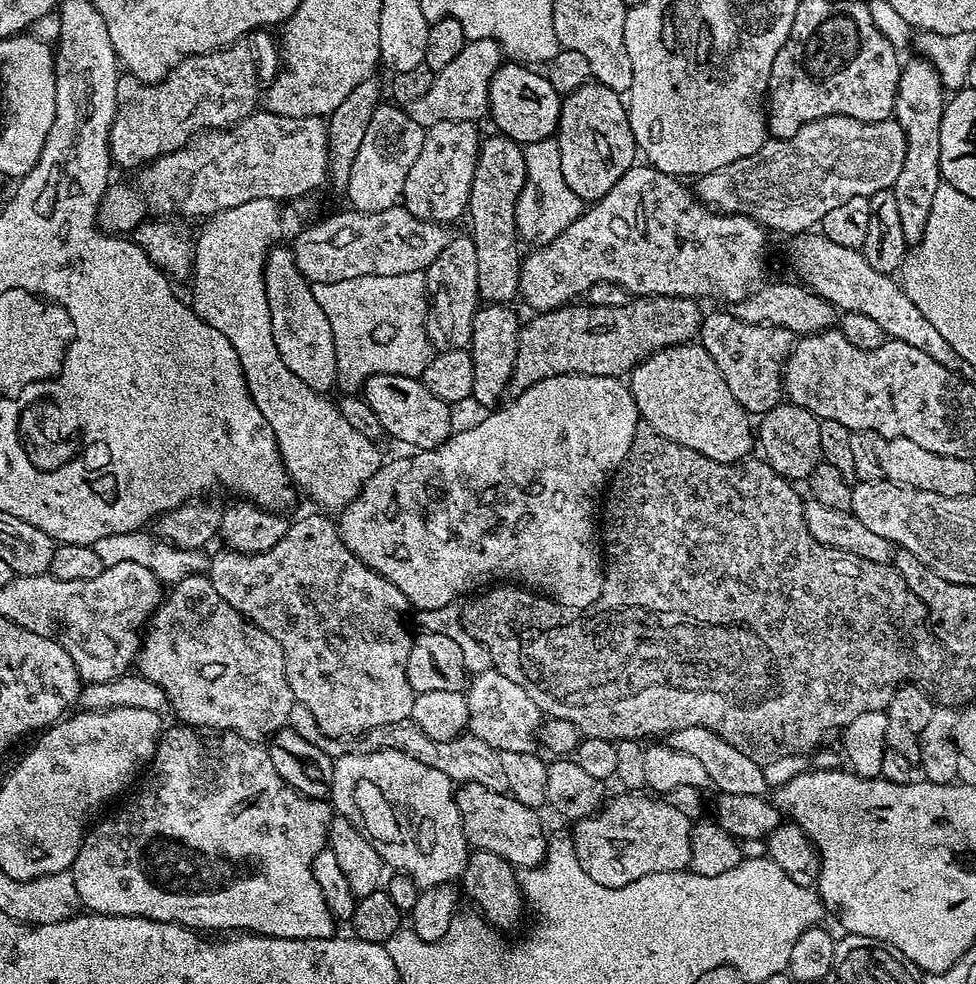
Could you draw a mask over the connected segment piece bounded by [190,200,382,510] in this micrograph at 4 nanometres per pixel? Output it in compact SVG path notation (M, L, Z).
M251 200L249 204L227 208L217 212L215 216L207 217L205 224L208 225L205 226L204 233L198 238L195 237L194 240L194 259L192 261L192 276L194 279L191 281L193 284L190 307L193 312L198 314L198 318L202 318L210 326L214 326L214 330L222 330L222 334L226 334L226 338L230 338L230 346L234 346L234 354L238 354L240 359L240 365L250 390L250 398L254 398L254 406L258 406L258 410L262 410L262 418L266 418L266 422L270 422L270 430L274 430L274 438L278 442L280 457L284 459L284 465L293 485L303 495L305 492L314 503L321 504L324 507L321 509L332 510L328 508L336 508L335 510L343 510L364 489L365 482L380 468L382 457L380 457L379 447L381 445L375 440L366 438L366 434L358 434L358 430L354 430L354 426L350 426L350 422L346 422L346 418L342 418L339 407L333 401L332 404L328 401L329 397L327 395L315 392L310 386L306 386L306 382L302 382L302 378L298 378L298 374L294 374L294 370L290 370L286 366L286 362L282 362L282 358L278 354L278 346L274 346L274 334L272 333L272 323L270 322L270 306L266 298L266 282L264 281L264 261L267 260L269 251L274 244L272 236L276 236L280 232L280 220L274 213L263 212L260 208L263 208L261 201Z

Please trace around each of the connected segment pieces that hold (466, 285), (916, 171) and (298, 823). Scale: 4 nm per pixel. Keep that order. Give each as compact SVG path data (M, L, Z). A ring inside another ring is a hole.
M453 235L426 269L428 286L428 340L436 352L468 348L472 343L472 323L481 303L478 290L478 250L471 235Z
M915 58L900 69L898 94L894 119L906 134L906 162L892 183L891 190L898 202L898 214L902 221L902 234L909 246L919 244L924 236L926 222L930 222L930 206L934 206L934 194L942 183L940 155L942 154L942 114L946 103L946 89L930 61Z
M187 726L175 727L176 728L170 729L169 732L167 729L167 731L159 737L156 745L156 753L152 756L152 759L146 768L146 772L148 771L148 777L146 777L144 781L142 781L143 779L139 781L139 784L141 783L140 789L133 794L132 800L126 801L125 804L113 814L113 816L106 817L100 825L97 823L95 827L85 835L82 846L78 850L78 858L74 858L74 862L70 869L72 877L74 878L74 886L78 886L81 905L83 905L88 912L101 912L107 916L148 916L152 920L161 920L162 922L170 922L171 924L183 924L184 927L193 930L205 930L204 928L240 928L236 930L243 930L245 933L258 936L273 936L274 938L294 938L295 940L313 940L314 938L326 938L327 940L333 939L333 937L337 935L336 927L338 927L338 921L336 917L332 915L332 911L328 908L328 904L324 900L324 895L318 886L318 882L314 876L314 870L312 869L314 858L328 844L328 827L332 824L332 817L334 815L334 809L331 803L324 798L303 796L302 793L293 790L289 784L285 784L284 780L278 774L278 770L274 770L274 762L270 758L267 747L265 747L263 743L247 740L245 736L239 736L237 732L205 734L203 731Z

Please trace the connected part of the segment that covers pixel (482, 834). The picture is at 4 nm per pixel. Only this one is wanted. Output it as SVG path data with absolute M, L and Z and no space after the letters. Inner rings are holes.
M478 782L461 784L455 793L462 830L473 849L498 854L520 870L534 868L544 861L549 837L544 836L541 813L537 809L518 802L507 791L495 792L486 786L478 786Z

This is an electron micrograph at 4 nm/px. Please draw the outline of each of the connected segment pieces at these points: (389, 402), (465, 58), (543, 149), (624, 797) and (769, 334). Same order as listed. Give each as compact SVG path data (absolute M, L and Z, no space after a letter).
M374 374L364 381L362 389L362 399L378 414L378 422L385 433L397 436L404 444L409 444L409 449L423 450L426 448L437 448L439 444L444 443L454 431L452 425L453 409L442 398L435 394L430 394L426 386L415 376L399 376L398 374Z
M468 40L462 54L433 75L430 90L407 101L406 110L410 118L414 118L414 122L421 124L425 130L438 122L480 122L483 116L485 119L489 115L490 82L502 63L500 54L502 46L497 40Z
M555 139L539 140L523 145L524 161L528 182L516 203L516 230L521 237L536 240L540 244L549 244L566 226L573 224L582 211L582 201L562 178L562 154Z
M642 792L618 794L599 812L573 825L570 839L586 874L608 889L620 889L646 874L685 871L690 866L690 819L663 797Z
M731 310L703 313L698 342L714 358L714 366L726 378L730 394L750 414L763 414L785 399L784 363L792 352L794 335L782 326L751 324L735 316Z

